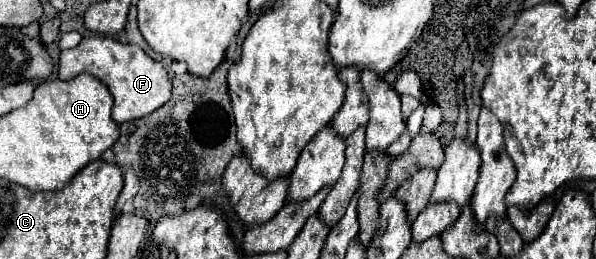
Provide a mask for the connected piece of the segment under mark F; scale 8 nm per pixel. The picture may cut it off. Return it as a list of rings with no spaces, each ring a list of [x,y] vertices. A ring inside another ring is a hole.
[[[84,37],[78,47],[60,53],[60,79],[70,81],[82,73],[94,75],[110,89],[114,97],[112,119],[118,125],[154,113],[172,95],[172,83],[162,63],[150,59],[138,45],[124,45],[120,41],[114,41],[112,37]]]

